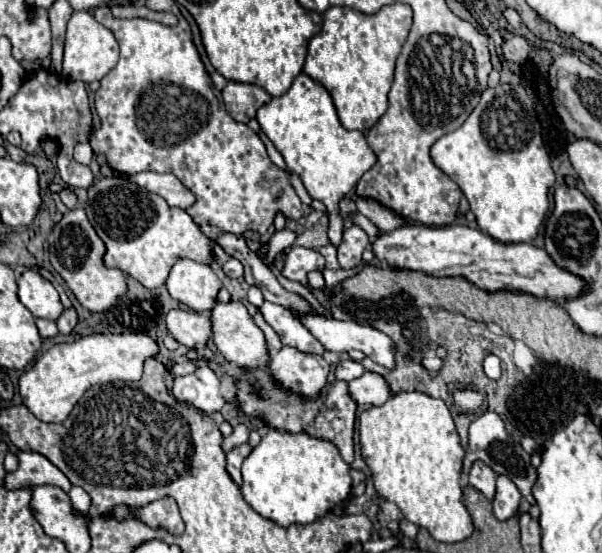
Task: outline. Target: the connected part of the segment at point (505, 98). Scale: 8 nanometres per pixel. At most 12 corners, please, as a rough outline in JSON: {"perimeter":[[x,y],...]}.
{"perimeter":[[487,87],[431,159],[481,231],[531,243],[555,173],[535,99]]}

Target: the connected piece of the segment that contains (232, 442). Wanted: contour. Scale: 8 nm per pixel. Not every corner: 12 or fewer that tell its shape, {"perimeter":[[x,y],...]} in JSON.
{"perimeter":[[237,425],[227,439],[223,451],[229,453],[235,447],[247,443],[249,429]]}

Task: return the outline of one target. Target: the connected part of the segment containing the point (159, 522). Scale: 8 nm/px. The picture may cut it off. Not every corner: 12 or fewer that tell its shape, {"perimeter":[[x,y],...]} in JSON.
{"perimeter":[[173,497],[141,509],[117,505],[113,517],[129,515],[149,527],[163,527],[175,537],[185,531]]}

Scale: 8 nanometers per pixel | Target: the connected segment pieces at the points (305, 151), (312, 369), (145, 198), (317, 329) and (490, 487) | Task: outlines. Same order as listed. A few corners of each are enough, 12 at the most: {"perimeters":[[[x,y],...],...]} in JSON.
{"perimeters":[[[305,73],[257,111],[327,209],[377,163]],[[287,345],[269,369],[283,387],[319,395],[329,375],[323,357]],[[115,175],[85,211],[105,265],[147,289],[211,261],[187,211]],[[293,313],[329,351],[359,349],[395,367],[393,341],[371,325]],[[483,461],[469,471],[469,485],[493,499],[495,477]]]}

